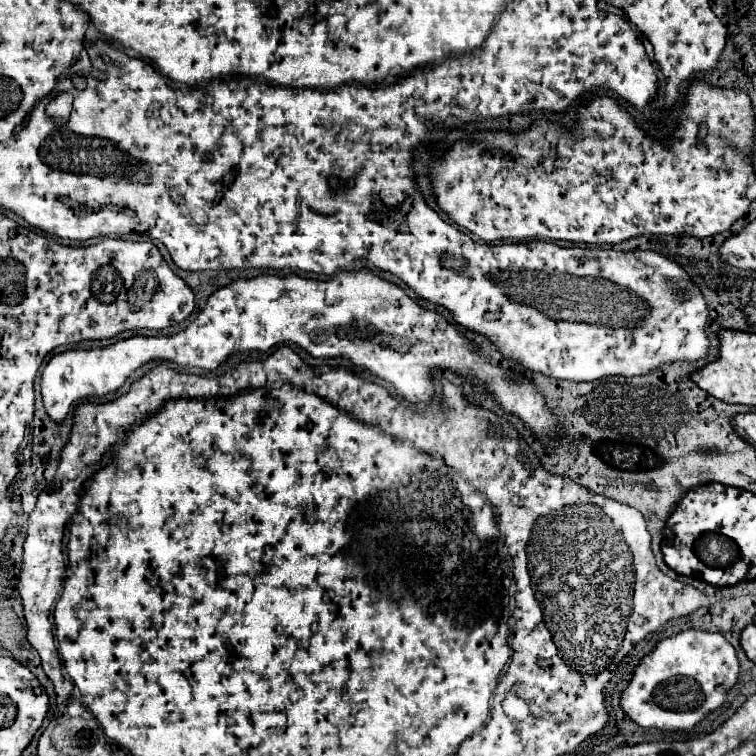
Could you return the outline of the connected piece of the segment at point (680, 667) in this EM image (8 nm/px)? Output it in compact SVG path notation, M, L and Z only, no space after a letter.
M683 630L671 638L661 640L651 654L647 654L633 670L633 676L625 690L621 692L623 712L641 728L659 728L659 730L689 730L701 722L709 712L717 710L727 692L733 688L739 676L739 660L735 648L721 636L701 630Z

